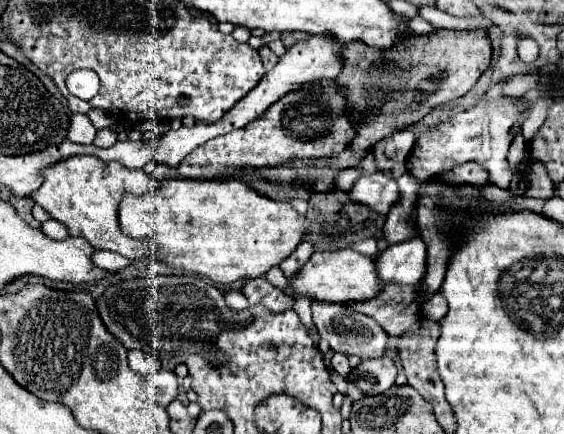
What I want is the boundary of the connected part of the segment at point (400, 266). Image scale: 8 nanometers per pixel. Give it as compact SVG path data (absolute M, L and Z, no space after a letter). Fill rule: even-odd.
M413 237L403 243L389 245L377 255L375 267L385 283L419 283L425 277L425 241L421 237Z

